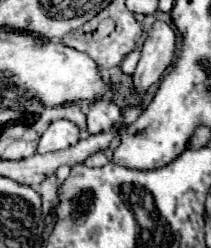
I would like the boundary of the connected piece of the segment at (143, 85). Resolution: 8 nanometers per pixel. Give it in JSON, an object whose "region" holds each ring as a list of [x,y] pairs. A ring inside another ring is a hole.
{"region":[[[156,20],[142,46],[142,56],[134,72],[134,86],[140,94],[154,82],[158,82],[164,70],[174,62],[176,30],[164,20]]]}

